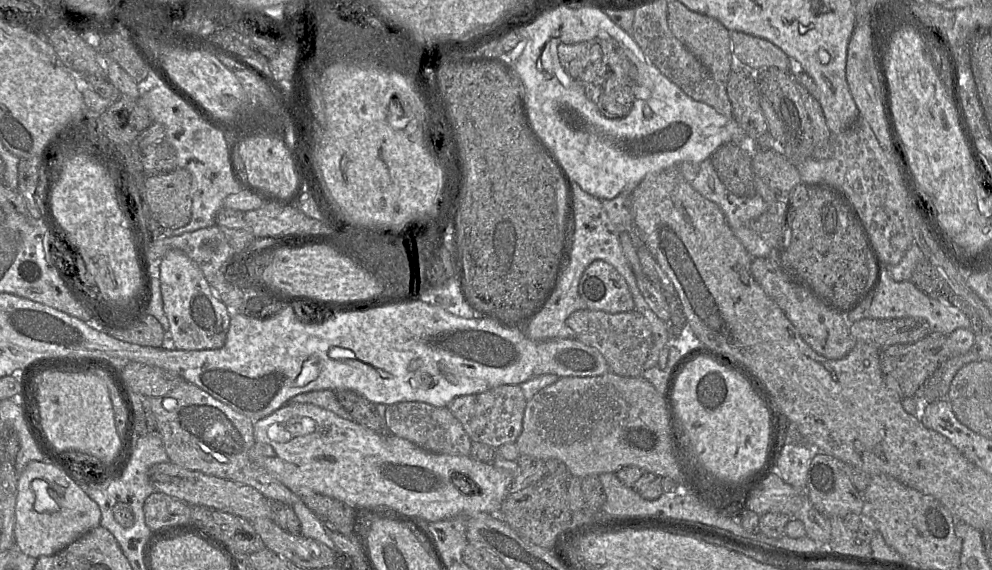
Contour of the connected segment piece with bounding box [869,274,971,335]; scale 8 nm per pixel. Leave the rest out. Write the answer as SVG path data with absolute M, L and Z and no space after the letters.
M883 274L877 291L873 294L869 317L876 319L895 319L916 317L926 320L931 333L949 335L958 328L970 328L968 316L948 300L938 300L926 295L910 280L896 282L889 275Z

